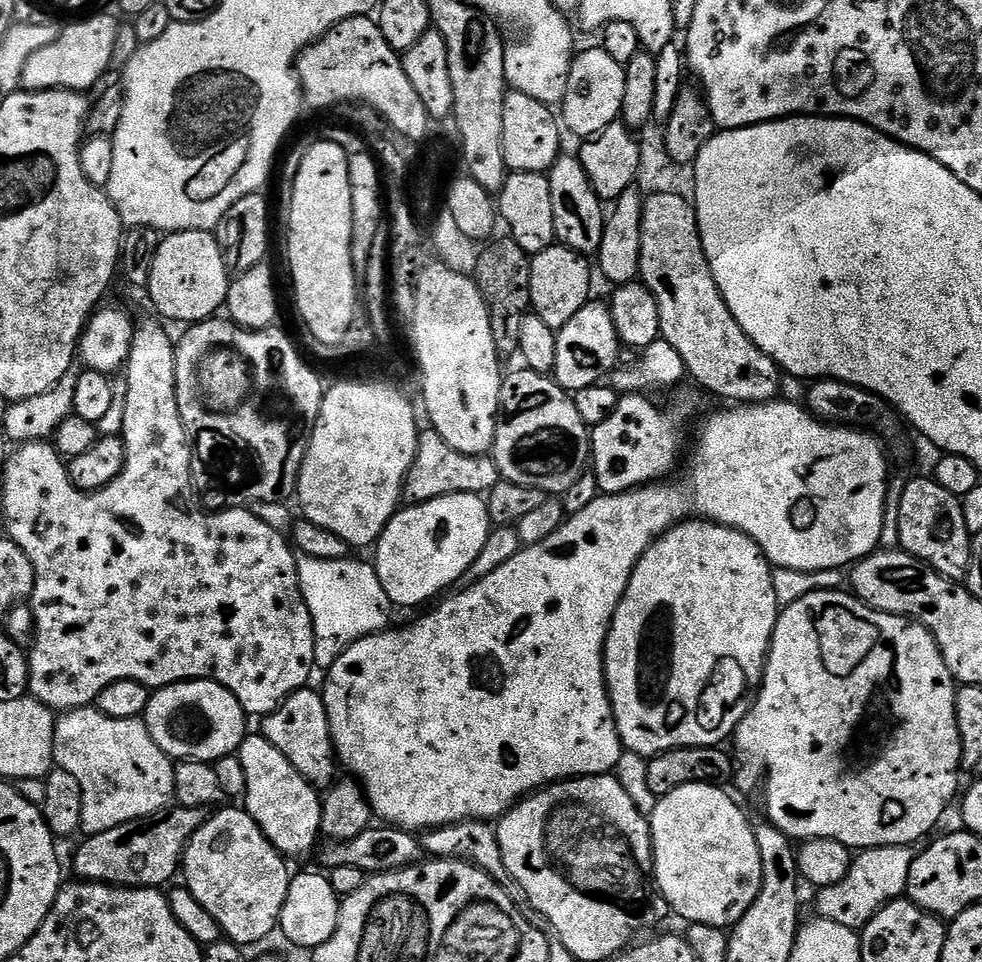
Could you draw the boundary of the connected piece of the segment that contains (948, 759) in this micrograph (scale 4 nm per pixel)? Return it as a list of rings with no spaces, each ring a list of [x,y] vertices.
[[[844,590],[806,594],[806,598],[787,605],[781,611],[780,617],[776,620],[776,629],[772,635],[772,645],[768,647],[768,658],[764,662],[764,679],[761,683],[760,691],[757,692],[755,700],[752,701],[751,710],[742,718],[742,722],[738,725],[734,733],[734,741],[736,740],[736,752],[734,751],[734,781],[736,780],[737,786],[742,791],[752,792],[764,780],[764,808],[768,811],[768,816],[766,816],[767,823],[774,825],[778,830],[782,830],[782,834],[786,834],[793,841],[833,840],[834,842],[842,842],[847,848],[853,850],[902,846],[903,844],[909,846],[915,845],[915,840],[922,839],[943,818],[944,811],[947,810],[948,803],[955,798],[956,787],[960,784],[962,769],[960,767],[960,735],[958,734],[958,718],[956,717],[957,687],[956,681],[953,680],[950,670],[942,658],[940,648],[936,644],[936,639],[932,637],[930,630],[926,630],[922,625],[916,623],[915,620],[907,616],[895,616],[889,612],[874,610],[869,604],[864,604]]]

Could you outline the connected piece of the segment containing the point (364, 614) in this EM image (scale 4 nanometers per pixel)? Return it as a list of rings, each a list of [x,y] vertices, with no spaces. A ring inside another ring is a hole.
[[[300,556],[296,569],[302,598],[310,610],[314,626],[314,662],[317,669],[333,667],[354,642],[375,632],[383,632],[393,623],[392,599],[386,590],[382,590],[382,582],[371,563],[363,564],[355,558],[323,560]]]

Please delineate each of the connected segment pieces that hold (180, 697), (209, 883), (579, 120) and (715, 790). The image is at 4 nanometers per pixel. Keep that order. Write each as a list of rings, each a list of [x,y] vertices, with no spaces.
[[[185,680],[183,684],[168,684],[162,689],[153,691],[148,701],[148,708],[143,714],[143,722],[152,731],[154,742],[167,756],[173,758],[219,758],[233,755],[239,749],[240,741],[246,735],[244,720],[246,714],[240,708],[238,698],[230,694],[213,680]]]
[[[240,806],[213,811],[205,819],[204,825],[192,835],[188,848],[182,857],[182,880],[190,894],[210,910],[214,922],[218,922],[221,933],[234,944],[249,946],[264,940],[277,931],[282,906],[286,902],[290,871],[285,857],[262,834],[260,827],[250,818],[250,814]]]
[[[596,46],[589,52],[575,57],[569,68],[566,82],[565,98],[562,103],[562,124],[579,138],[591,138],[598,135],[606,126],[617,123],[621,119],[622,94],[626,94],[626,74],[624,65],[614,62],[603,47]]]
[[[687,784],[686,786],[678,786],[678,790],[674,790],[670,794],[659,797],[656,801],[656,809],[652,812],[650,823],[652,825],[652,863],[654,865],[654,883],[663,896],[664,901],[668,904],[669,909],[673,913],[676,912],[688,924],[705,924],[706,926],[714,926],[725,930],[731,929],[742,918],[742,914],[746,914],[746,910],[750,910],[750,906],[754,902],[754,898],[758,898],[758,890],[762,886],[762,857],[758,855],[758,842],[754,838],[753,821],[748,821],[744,817],[744,812],[724,793],[723,787],[715,784]]]

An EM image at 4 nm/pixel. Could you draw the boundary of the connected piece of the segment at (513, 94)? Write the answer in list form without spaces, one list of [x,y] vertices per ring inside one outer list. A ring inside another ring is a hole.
[[[512,90],[504,97],[502,114],[502,154],[508,172],[547,173],[562,155],[560,148],[561,125],[549,105],[538,102],[526,94]],[[557,124],[557,125],[556,125]]]

